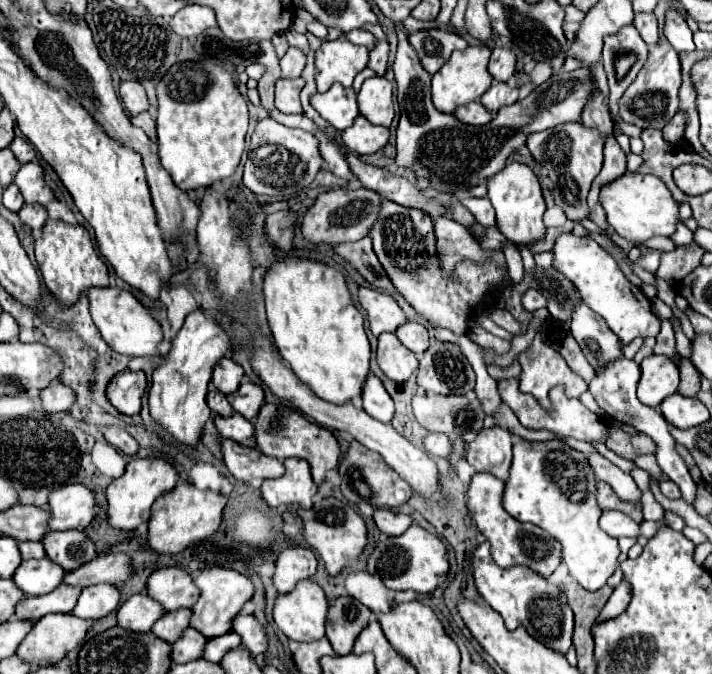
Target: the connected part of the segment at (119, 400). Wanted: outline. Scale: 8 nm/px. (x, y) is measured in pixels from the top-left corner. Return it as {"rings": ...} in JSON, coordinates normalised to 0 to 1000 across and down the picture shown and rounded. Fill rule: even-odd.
{"rings":[[[183,547],[166,553],[152,571],[154,598],[174,616],[194,616],[199,607],[199,589],[205,580],[205,556],[199,550],[188,553]]]}

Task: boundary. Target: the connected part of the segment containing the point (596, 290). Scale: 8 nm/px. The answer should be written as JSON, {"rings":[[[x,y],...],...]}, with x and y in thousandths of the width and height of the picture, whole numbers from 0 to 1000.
{"rings":[[[792,346],[781,355],[775,372],[778,372],[778,396],[812,426],[826,455],[837,461],[851,476],[851,482],[868,497],[874,515],[888,509],[893,500],[907,503],[921,500],[927,494],[927,473],[916,464],[913,447],[902,438],[896,426],[890,426],[882,417],[882,411],[871,402],[865,387],[837,358]]]}

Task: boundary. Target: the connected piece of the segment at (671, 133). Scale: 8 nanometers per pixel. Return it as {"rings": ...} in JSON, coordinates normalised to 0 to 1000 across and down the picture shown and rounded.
{"rings":[[[949,168],[949,174],[947,174],[947,177],[944,177],[933,191],[930,191],[930,203],[933,203],[938,212],[944,212],[944,215],[955,212],[955,209],[958,209],[961,182],[963,182],[963,171]]]}

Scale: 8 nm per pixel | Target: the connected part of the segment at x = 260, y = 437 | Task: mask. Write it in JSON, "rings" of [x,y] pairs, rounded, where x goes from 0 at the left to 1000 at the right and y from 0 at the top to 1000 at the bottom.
{"rings":[[[374,598],[365,607],[357,631],[360,631],[360,657],[362,657],[362,666],[371,675],[388,678],[393,684],[399,684],[404,678],[430,681],[435,687],[435,693],[438,693],[438,708],[441,708],[444,720],[449,720],[458,711],[461,699],[475,696],[478,660],[475,660],[472,648],[466,645],[466,639],[452,634],[452,631],[447,631],[447,628],[433,625],[416,607],[410,610],[399,598]]]}

